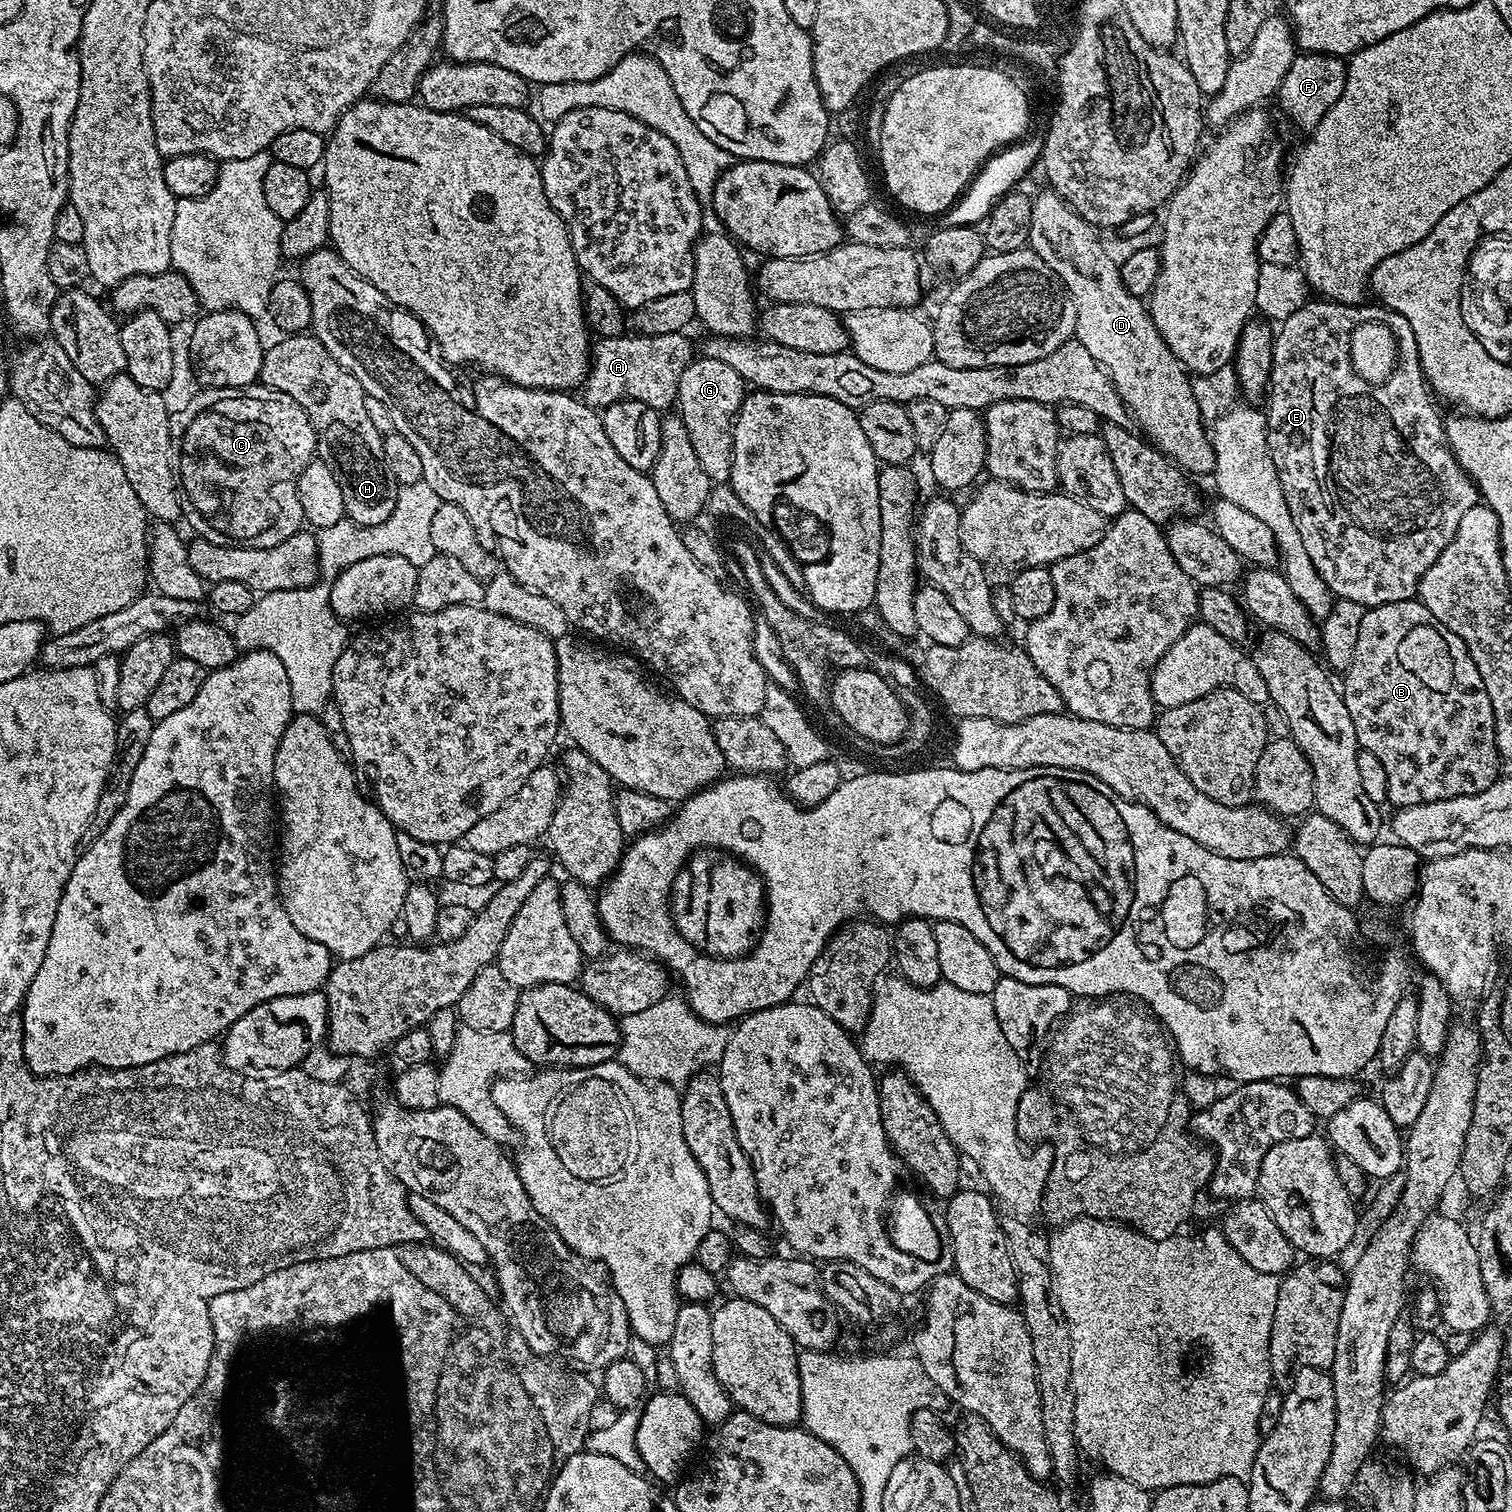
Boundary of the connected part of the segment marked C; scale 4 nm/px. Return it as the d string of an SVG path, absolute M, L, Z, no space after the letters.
M259 382L244 388L205 387L197 396L192 396L185 402L180 413L175 413L171 421L169 450L175 469L183 519L185 521L188 519L189 526L196 531L195 535L199 539L214 542L218 546L269 548L278 546L278 542L286 542L286 538L290 538L305 527L302 502L298 502L298 478L316 456L316 431L310 418L306 418L306 410L302 410L302 406L298 406L298 402L290 398L290 394L282 394L277 388L265 388Z

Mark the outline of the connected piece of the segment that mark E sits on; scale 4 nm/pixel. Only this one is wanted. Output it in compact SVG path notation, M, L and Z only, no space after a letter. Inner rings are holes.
M1312 298L1301 308L1294 310L1290 318L1279 321L1272 338L1272 373L1268 379L1266 415L1270 458L1278 470L1278 482L1282 486L1290 518L1294 518L1294 526L1298 526L1298 538L1302 538L1306 554L1310 554L1314 570L1318 570L1333 597L1340 599L1341 596L1352 604L1361 604L1361 609L1367 610L1390 602L1411 600L1417 595L1420 580L1426 570L1430 570L1430 566L1438 562L1438 554L1442 554L1442 550L1450 546L1454 534L1458 534L1458 522L1462 522L1466 510L1477 504L1478 493L1472 479L1460 469L1460 463L1456 461L1452 449L1448 446L1444 424L1432 402L1433 393L1424 379L1418 342L1414 338L1414 330L1410 330L1410 322L1406 322L1402 314L1390 312L1383 306L1364 307L1338 304L1327 298Z

